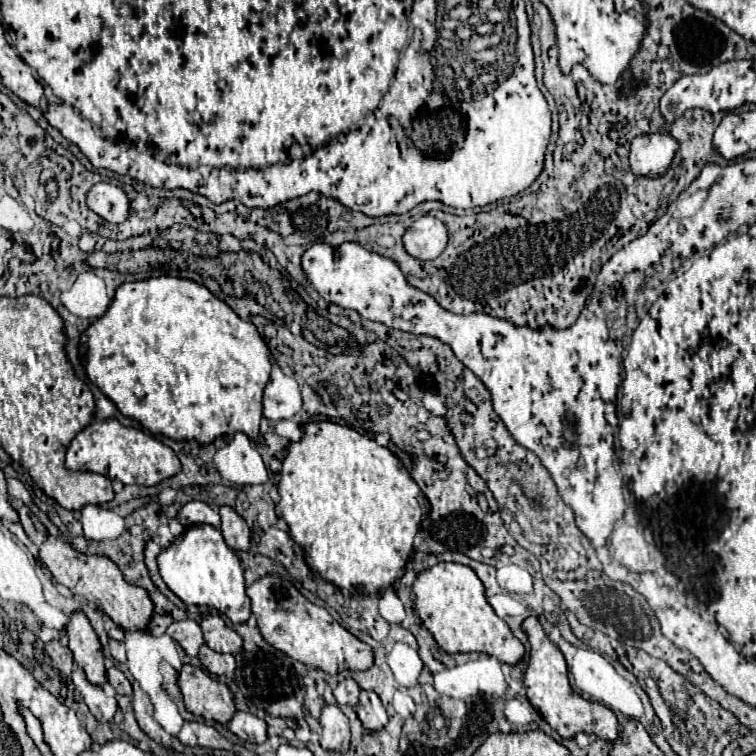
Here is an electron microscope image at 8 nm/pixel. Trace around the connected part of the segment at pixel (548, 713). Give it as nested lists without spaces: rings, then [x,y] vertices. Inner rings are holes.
[[[530,615],[522,623],[524,633],[528,635],[530,641],[530,659],[528,667],[524,671],[524,687],[526,687],[526,697],[530,705],[548,721],[552,729],[558,731],[560,737],[574,737],[576,733],[594,733],[606,741],[614,741],[618,737],[618,721],[616,715],[594,701],[586,701],[580,695],[574,695],[570,683],[568,683],[568,669],[562,651],[550,643],[546,637],[540,621],[536,615]]]

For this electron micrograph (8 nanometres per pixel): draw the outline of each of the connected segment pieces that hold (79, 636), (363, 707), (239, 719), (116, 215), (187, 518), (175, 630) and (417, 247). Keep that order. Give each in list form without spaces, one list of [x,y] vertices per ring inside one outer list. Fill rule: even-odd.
[[[74,611],[64,631],[68,635],[68,649],[72,651],[74,661],[86,671],[88,681],[92,681],[94,685],[104,685],[104,655],[88,617],[82,611]]]
[[[362,691],[360,701],[358,701],[358,705],[354,709],[358,713],[358,719],[362,721],[362,725],[368,731],[378,731],[388,721],[386,709],[384,709],[384,705],[380,703],[380,697],[374,691]]]
[[[236,711],[236,715],[228,723],[228,729],[246,743],[260,745],[266,741],[266,723],[252,713]]]
[[[96,183],[94,191],[90,191],[90,203],[92,201],[94,205],[88,205],[88,207],[110,223],[120,223],[128,217],[128,197],[116,185]]]
[[[188,501],[180,511],[178,511],[178,521],[184,527],[190,525],[200,525],[200,523],[208,523],[212,527],[220,527],[220,515],[218,511],[214,511],[208,503],[204,501]]]
[[[192,619],[186,621],[176,621],[168,627],[166,631],[176,643],[182,645],[182,649],[190,655],[190,657],[198,657],[200,647],[204,645],[204,633],[200,629],[200,625]]]
[[[424,215],[412,223],[412,227],[404,233],[402,241],[408,255],[422,261],[430,261],[444,251],[448,243],[448,233],[442,221],[438,221],[436,217]]]

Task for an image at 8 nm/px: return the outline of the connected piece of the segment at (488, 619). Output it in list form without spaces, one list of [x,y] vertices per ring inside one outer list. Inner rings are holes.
[[[436,563],[434,567],[424,569],[416,575],[412,589],[416,595],[414,609],[442,651],[482,651],[508,665],[516,665],[522,659],[524,645],[512,635],[510,627],[488,605],[484,585],[470,567],[460,563]]]

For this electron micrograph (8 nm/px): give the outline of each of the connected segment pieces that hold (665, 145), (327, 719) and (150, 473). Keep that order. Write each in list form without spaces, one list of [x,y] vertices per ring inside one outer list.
[[[640,135],[632,141],[630,167],[636,175],[660,175],[674,159],[678,143],[668,135]]]
[[[324,705],[320,713],[322,725],[322,747],[328,751],[348,751],[350,747],[350,727],[348,717],[336,705]]]
[[[104,419],[92,421],[72,439],[66,451],[66,467],[70,471],[100,473],[108,479],[116,479],[126,485],[156,485],[176,475],[180,471],[180,461],[168,445],[154,439],[150,433],[144,433],[134,427],[124,427],[116,419]]]

